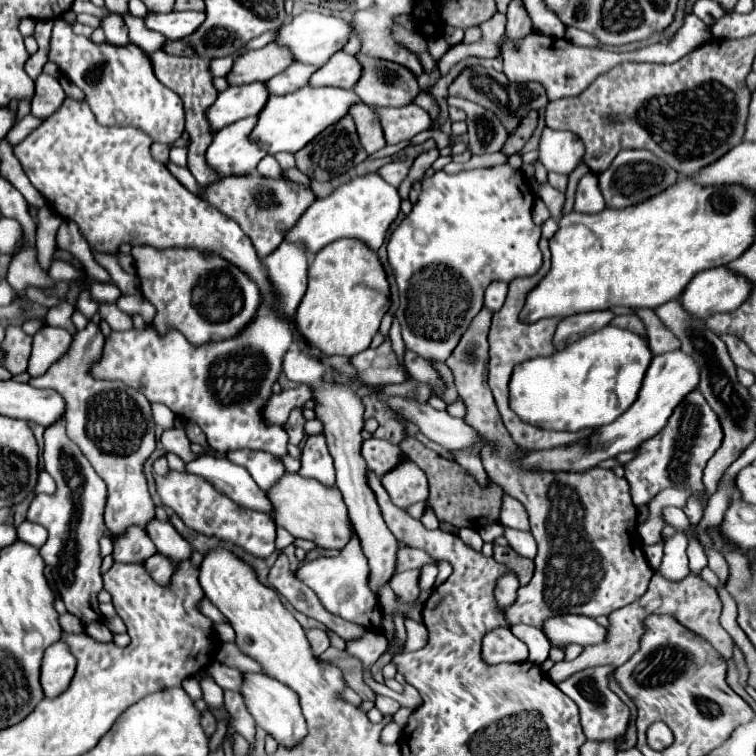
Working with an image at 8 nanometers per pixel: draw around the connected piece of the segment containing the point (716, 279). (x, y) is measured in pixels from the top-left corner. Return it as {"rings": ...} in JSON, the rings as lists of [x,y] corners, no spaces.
{"rings":[[[715,267],[697,273],[681,295],[681,305],[695,315],[707,319],[713,313],[727,313],[737,309],[753,285],[743,275],[733,273],[729,267]]]}

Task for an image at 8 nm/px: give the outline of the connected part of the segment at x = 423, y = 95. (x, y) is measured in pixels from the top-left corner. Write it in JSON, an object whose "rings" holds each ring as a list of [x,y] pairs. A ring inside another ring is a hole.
{"rings":[[[421,91],[421,93],[419,93],[415,105],[421,105],[421,107],[431,115],[431,119],[435,119],[435,117],[439,115],[439,107],[437,107],[435,99],[431,97],[431,93],[427,93],[427,91]]]}

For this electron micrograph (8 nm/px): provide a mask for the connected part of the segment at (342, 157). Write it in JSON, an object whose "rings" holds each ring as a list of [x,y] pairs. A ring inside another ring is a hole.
{"rings":[[[347,115],[339,123],[331,125],[323,133],[319,133],[313,141],[309,141],[309,145],[305,145],[299,153],[295,153],[295,157],[297,157],[297,169],[299,171],[303,171],[309,179],[325,183],[325,181],[331,181],[333,177],[339,177],[343,173],[347,173],[357,163],[365,161],[369,155],[365,153],[365,149],[359,143],[359,137],[357,137],[351,115]]]}

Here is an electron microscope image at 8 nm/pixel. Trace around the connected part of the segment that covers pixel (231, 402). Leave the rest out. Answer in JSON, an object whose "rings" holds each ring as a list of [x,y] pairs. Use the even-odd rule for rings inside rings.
{"rings":[[[261,305],[255,321],[241,335],[219,343],[207,343],[201,347],[193,347],[177,331],[169,331],[161,337],[151,325],[143,331],[113,331],[111,337],[105,341],[105,349],[99,363],[95,363],[91,371],[95,379],[123,381],[125,385],[141,391],[149,401],[167,405],[183,421],[195,421],[205,433],[207,443],[219,453],[227,453],[233,449],[261,449],[273,453],[275,457],[283,457],[287,453],[289,437],[283,427],[267,427],[261,417],[261,409],[269,399],[273,383],[281,375],[281,359],[289,349],[293,349],[293,333],[289,321],[279,319],[275,313],[265,309],[265,305]]]}

